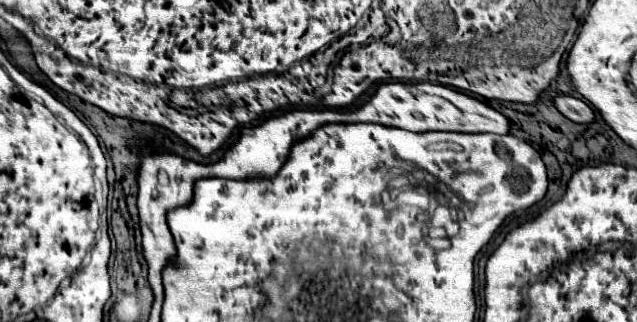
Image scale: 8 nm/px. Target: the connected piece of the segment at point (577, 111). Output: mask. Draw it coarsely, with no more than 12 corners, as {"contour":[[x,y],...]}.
{"contour":[[571,96],[553,100],[557,110],[577,124],[595,122],[585,100]]}

